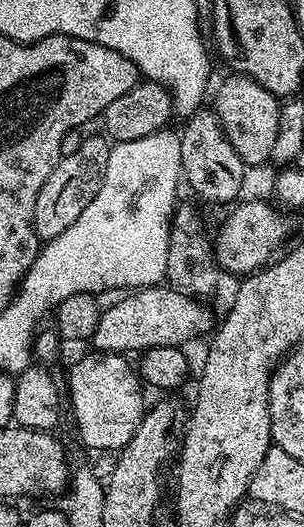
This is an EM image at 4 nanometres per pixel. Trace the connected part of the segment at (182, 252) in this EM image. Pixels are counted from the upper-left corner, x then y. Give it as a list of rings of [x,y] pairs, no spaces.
[[[181,201],[172,214],[170,247],[167,253],[167,283],[194,298],[210,301],[212,308],[226,312],[234,306],[241,279],[215,263],[211,241],[204,234],[204,226],[195,208]]]

